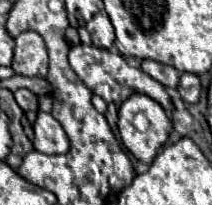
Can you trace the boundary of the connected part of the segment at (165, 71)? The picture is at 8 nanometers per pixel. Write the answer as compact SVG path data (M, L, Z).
M143 59L141 61L141 69L147 75L151 75L153 79L157 79L161 85L165 85L167 89L175 89L177 83L179 83L179 73L171 65L163 65L163 63L153 61L153 59Z

